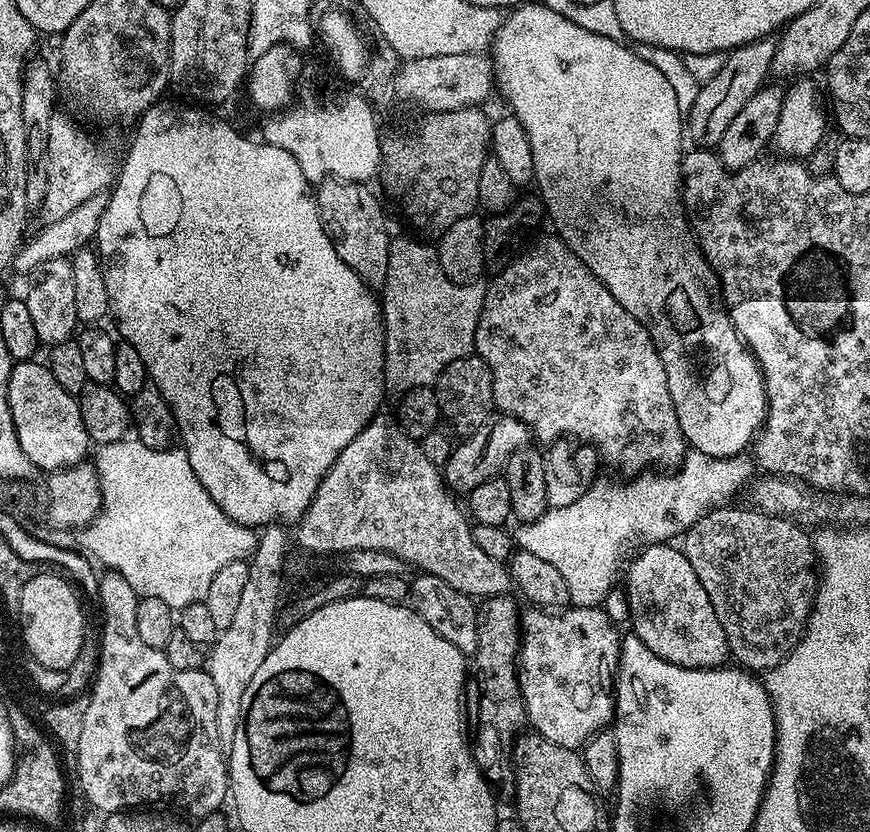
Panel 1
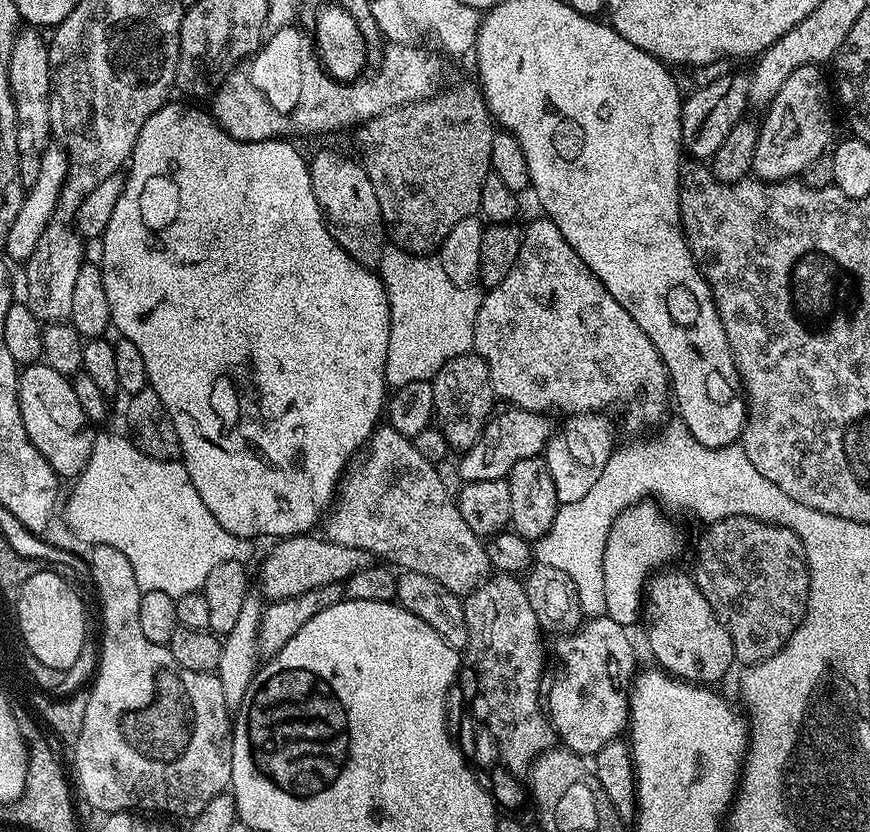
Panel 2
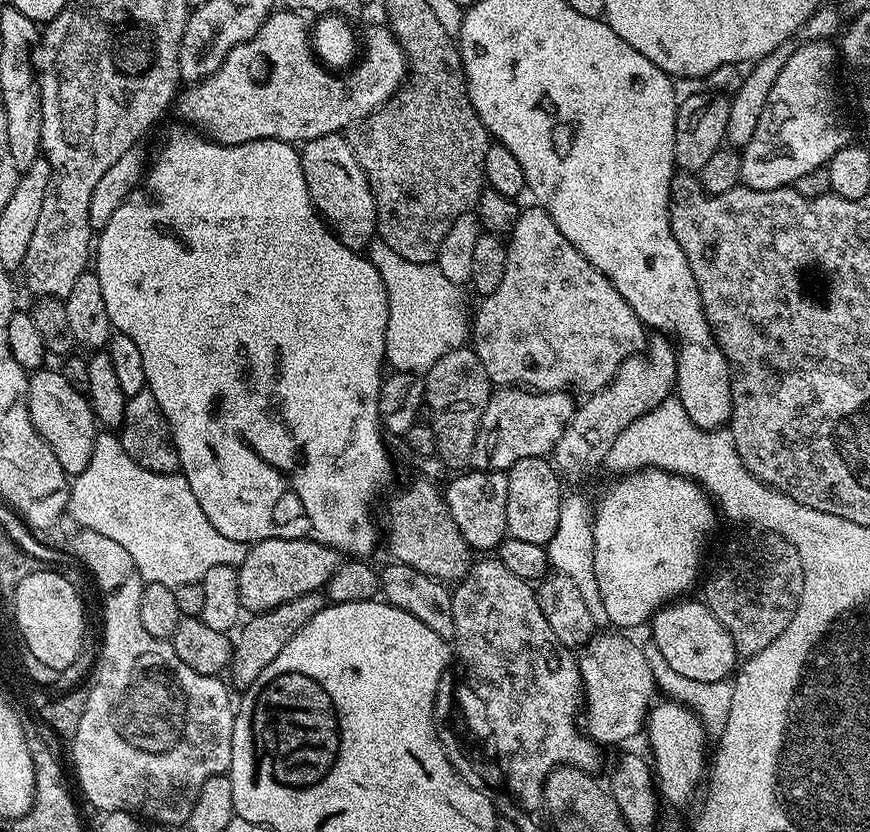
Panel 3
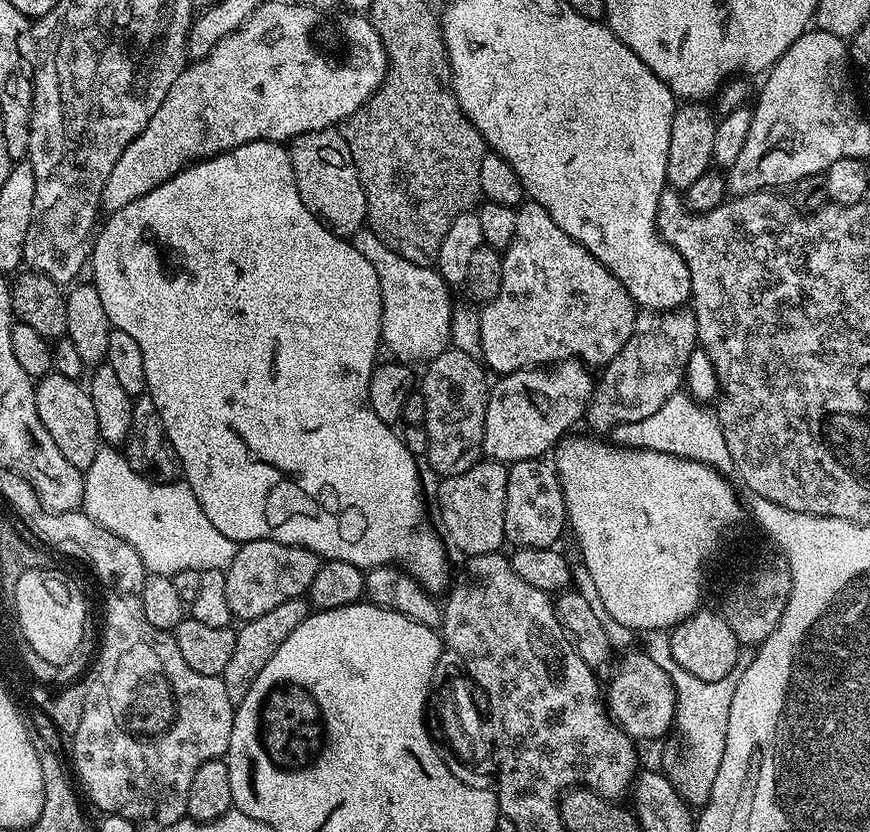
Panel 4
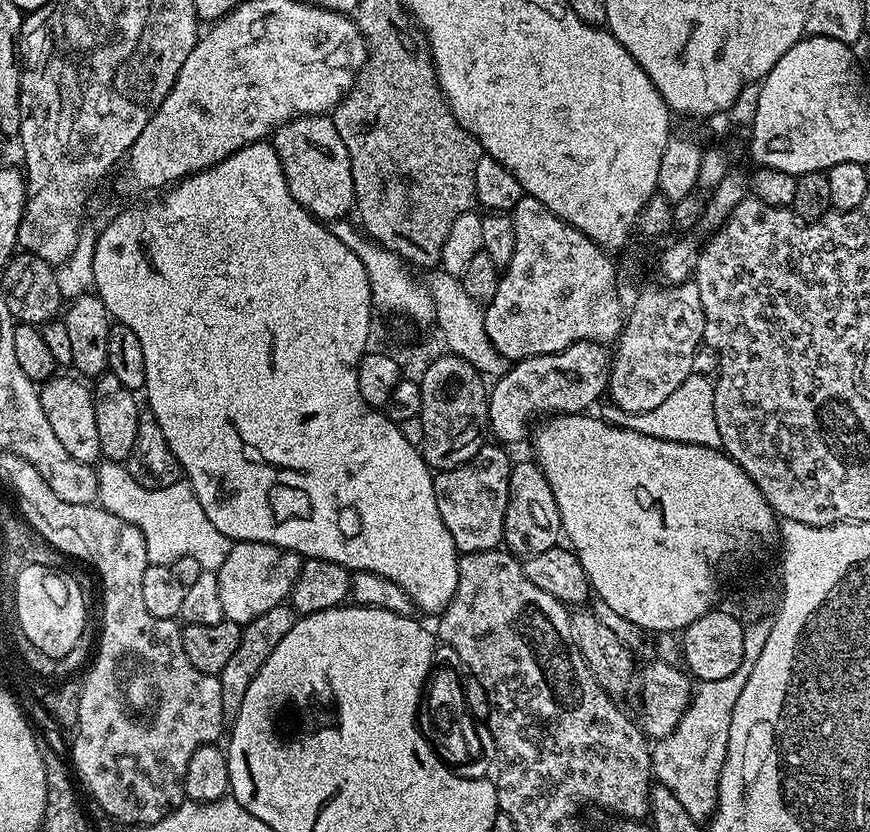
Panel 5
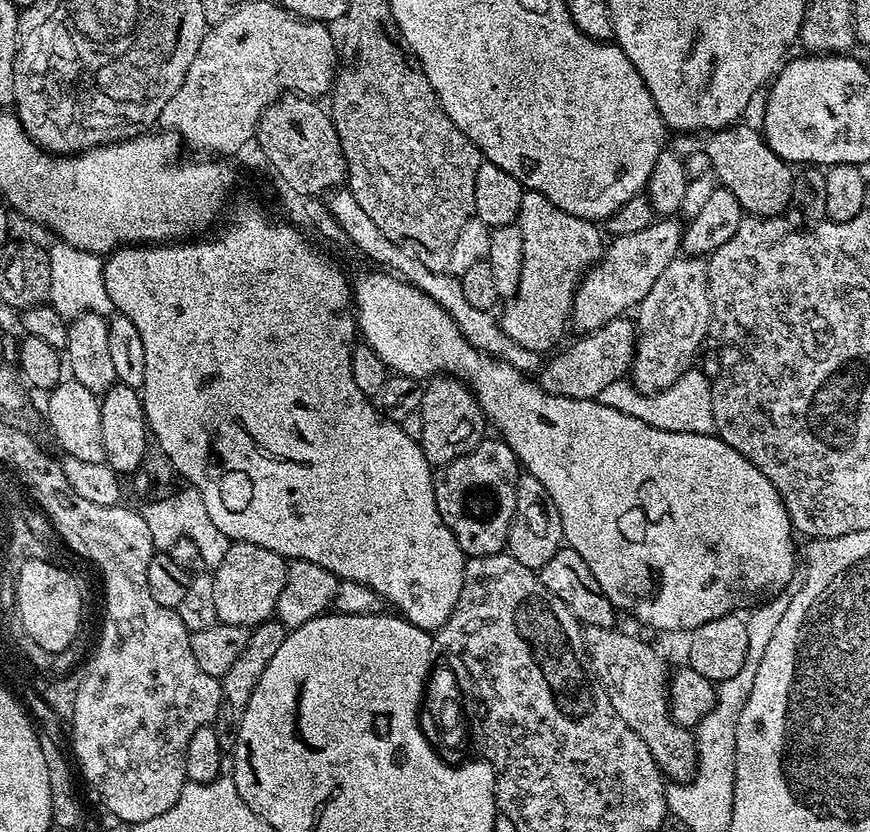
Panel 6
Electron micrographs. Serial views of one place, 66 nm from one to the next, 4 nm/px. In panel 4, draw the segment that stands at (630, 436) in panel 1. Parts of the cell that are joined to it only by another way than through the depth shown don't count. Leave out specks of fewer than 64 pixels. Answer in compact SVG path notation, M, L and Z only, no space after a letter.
M524 202L516 208L514 238L510 238L510 246L503 249L502 255L504 257L504 261L502 262L502 290L498 290L498 298L487 301L478 312L481 324L479 355L482 357L483 363L493 373L496 371L496 374L507 374L517 372L523 368L551 366L553 364L559 364L562 360L575 359L589 366L595 366L595 364L597 366L603 366L609 364L614 358L614 354L618 354L626 346L626 342L634 330L634 322L638 315L638 305L632 301L632 295L624 289L622 282L609 268L602 266L602 262L598 262L598 258L594 258L594 254L590 254L590 250L586 250L578 241L570 238L570 234L566 234L566 230L558 230L558 222L554 222L554 218L550 218L550 214L546 214L546 210L542 206L531 202Z

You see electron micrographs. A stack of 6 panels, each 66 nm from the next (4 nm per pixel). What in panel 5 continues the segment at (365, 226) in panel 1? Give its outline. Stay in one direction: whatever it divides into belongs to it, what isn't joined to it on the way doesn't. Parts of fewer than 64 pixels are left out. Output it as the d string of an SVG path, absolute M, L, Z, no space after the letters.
M327 115L298 116L277 128L270 137L272 149L278 154L290 194L311 216L321 222L343 220L353 211L356 195L352 181L350 154L342 134Z

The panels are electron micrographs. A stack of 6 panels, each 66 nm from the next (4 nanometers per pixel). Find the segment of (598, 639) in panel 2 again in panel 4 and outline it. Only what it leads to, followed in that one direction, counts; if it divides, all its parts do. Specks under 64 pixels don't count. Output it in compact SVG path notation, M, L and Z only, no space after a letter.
M643 650L628 652L620 661L618 660L615 661L616 669L613 670L608 684L606 680L606 703L609 716L627 736L632 737L633 741L656 740L659 736L666 735L668 728L670 732L676 719L675 690L666 671L656 666L653 659L649 658Z

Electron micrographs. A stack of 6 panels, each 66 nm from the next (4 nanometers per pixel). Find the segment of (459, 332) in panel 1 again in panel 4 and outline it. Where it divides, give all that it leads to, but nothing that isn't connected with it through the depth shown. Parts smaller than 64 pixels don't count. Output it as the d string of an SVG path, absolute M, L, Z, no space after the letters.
M365 226L350 238L351 244L374 266L378 274L378 286L382 286L382 330L380 338L385 349L393 352L400 362L433 360L449 347L451 338L451 318L454 309L453 289L435 267L418 266L402 258L382 238L378 238L372 229Z

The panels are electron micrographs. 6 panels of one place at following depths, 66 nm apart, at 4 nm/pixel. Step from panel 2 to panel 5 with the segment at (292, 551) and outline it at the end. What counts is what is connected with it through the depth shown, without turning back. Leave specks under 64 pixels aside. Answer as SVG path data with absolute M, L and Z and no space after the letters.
M253 540L233 543L226 562L215 569L218 578L218 598L222 602L224 619L241 626L256 620L258 614L274 610L274 606L285 603L292 595L292 587L300 577L302 558L296 552L287 552L272 544L263 544Z

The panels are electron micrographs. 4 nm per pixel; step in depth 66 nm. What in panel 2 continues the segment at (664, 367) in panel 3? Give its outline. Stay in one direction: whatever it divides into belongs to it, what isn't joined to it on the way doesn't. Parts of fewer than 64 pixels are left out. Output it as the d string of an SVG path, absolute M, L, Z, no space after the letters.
M595 412L569 415L565 419L568 421L561 428L559 425L548 440L544 457L561 504L581 499L598 482L610 454L615 451L616 432L606 417L607 415Z

